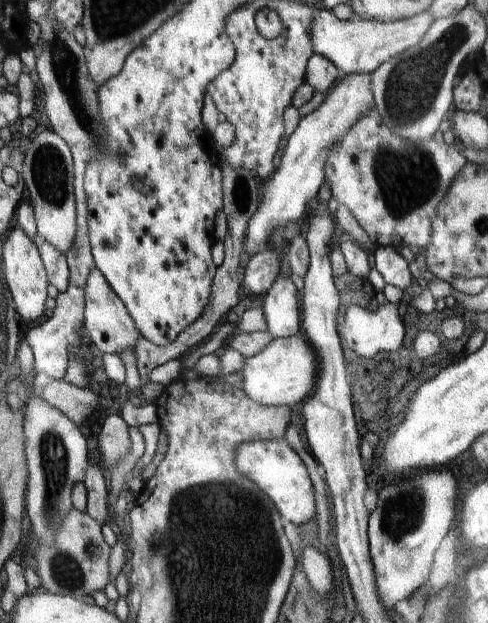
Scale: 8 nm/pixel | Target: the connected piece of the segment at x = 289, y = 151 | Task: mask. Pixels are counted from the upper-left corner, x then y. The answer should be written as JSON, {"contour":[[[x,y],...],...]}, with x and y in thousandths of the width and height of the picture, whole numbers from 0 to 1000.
{"contour":[[[715,117],[680,140],[650,173],[615,189],[607,209],[582,225],[576,266],[541,292],[543,307],[535,331],[508,356],[500,392],[500,421],[518,411],[531,392],[547,392],[559,368],[582,364],[588,356],[607,356],[621,347],[629,327],[650,316],[654,302],[668,291],[664,266],[682,233],[715,212],[740,189],[766,172],[758,117]]]}

